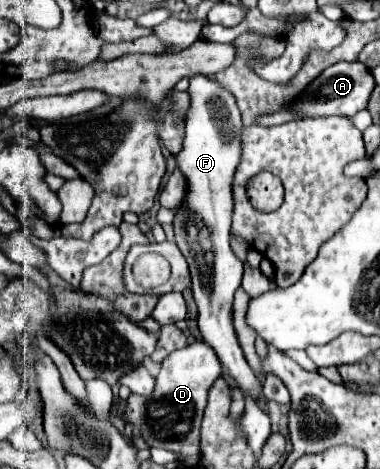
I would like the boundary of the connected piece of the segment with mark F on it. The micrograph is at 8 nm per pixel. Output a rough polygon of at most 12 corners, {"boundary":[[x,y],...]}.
{"boundary":[[193,75],[175,155],[189,263],[203,341],[265,409],[233,329],[243,261],[229,245],[241,157],[233,95]]}

